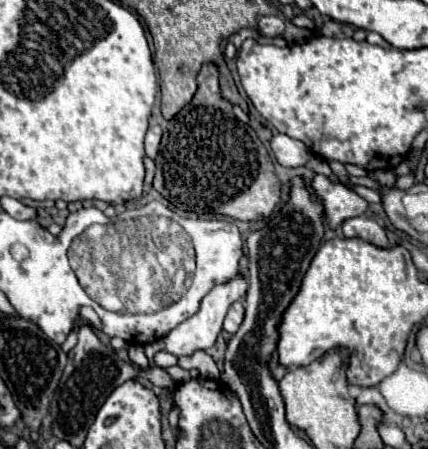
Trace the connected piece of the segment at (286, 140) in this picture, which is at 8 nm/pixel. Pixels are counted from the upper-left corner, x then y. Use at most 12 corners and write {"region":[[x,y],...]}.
{"region":[[275,133],[271,151],[283,167],[301,167],[311,151],[297,139]]}

